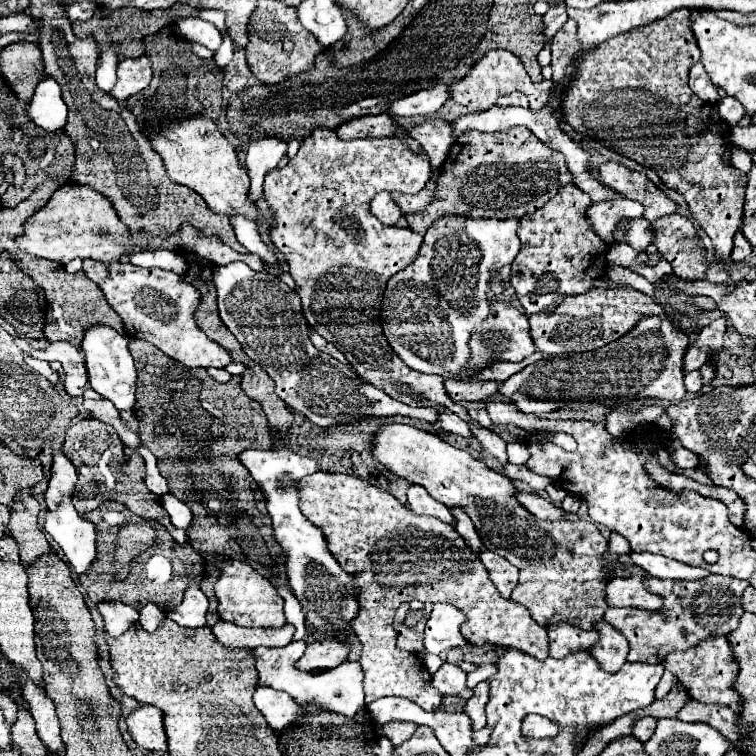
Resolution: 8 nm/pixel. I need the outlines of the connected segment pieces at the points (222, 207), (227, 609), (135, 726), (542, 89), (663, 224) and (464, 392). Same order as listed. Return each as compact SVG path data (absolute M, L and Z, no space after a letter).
M192 118L186 122L174 122L162 132L150 132L154 150L162 156L170 178L176 184L192 188L200 194L212 212L234 216L240 214L248 220L258 220L262 212L256 202L250 200L250 178L246 168L240 164L234 146L216 128L210 118Z
M238 560L222 562L222 574L214 584L214 592L218 596L218 614L222 620L232 622L244 628L280 628L286 624L284 616L284 600L278 596L276 588L260 576L250 564Z
M140 706L128 718L128 732L134 742L146 750L168 750L168 736L164 728L164 714L156 706Z
M490 50L486 56L482 56L482 60L478 60L472 66L472 70L464 78L460 78L460 80L456 80L456 82L452 82L448 86L448 90L450 90L448 94L450 94L450 98L454 102L464 104L474 112L480 112L480 110L490 110L500 96L518 90L518 92L524 92L528 96L530 108L538 110L538 108L542 108L546 104L552 84L554 84L552 78L542 80L542 82L532 82L526 68L524 68L524 64L512 52L508 52L508 50Z
M674 212L654 220L654 244L660 254L672 264L674 272L684 280L704 278L704 254L698 248L696 228L692 220Z
M444 380L444 388L448 392L448 396L454 402L462 402L462 400L488 400L492 394L498 392L498 382L458 382L458 380Z

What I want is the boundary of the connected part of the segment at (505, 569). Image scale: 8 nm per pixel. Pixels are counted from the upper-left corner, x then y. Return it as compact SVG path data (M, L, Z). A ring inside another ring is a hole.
M482 552L480 560L486 566L486 570L490 574L490 580L496 586L496 590L504 598L510 598L514 586L518 584L518 570L506 558L502 558L494 552Z

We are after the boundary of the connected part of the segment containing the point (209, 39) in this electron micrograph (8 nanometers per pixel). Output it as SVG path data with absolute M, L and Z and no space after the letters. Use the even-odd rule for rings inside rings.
M186 18L184 22L178 22L173 29L177 36L190 42L200 42L212 52L216 52L222 42L222 34L218 32L218 28L202 18Z

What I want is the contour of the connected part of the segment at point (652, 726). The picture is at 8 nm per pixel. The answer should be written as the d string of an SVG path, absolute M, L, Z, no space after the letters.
M646 716L646 718L640 718L636 724L634 724L634 736L640 740L640 742L648 742L652 738L656 730L656 720Z

